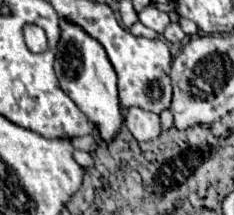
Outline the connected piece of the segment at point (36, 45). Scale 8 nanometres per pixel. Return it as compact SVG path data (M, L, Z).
M26 25L24 27L24 41L32 53L44 53L48 49L46 33L38 25Z

